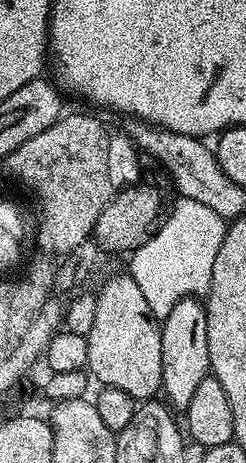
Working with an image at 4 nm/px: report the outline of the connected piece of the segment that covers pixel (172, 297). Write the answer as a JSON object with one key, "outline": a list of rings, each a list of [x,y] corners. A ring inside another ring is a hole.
{"outline":[[[180,197],[177,205],[159,222],[156,233],[145,243],[139,245],[131,254],[130,275],[142,290],[150,311],[158,319],[174,311],[174,303],[183,297],[199,298],[207,294],[208,284],[214,271],[214,255],[222,247],[225,218],[212,211],[198,199]],[[165,220],[165,221],[164,221]],[[164,221],[164,222],[163,222]]]}

